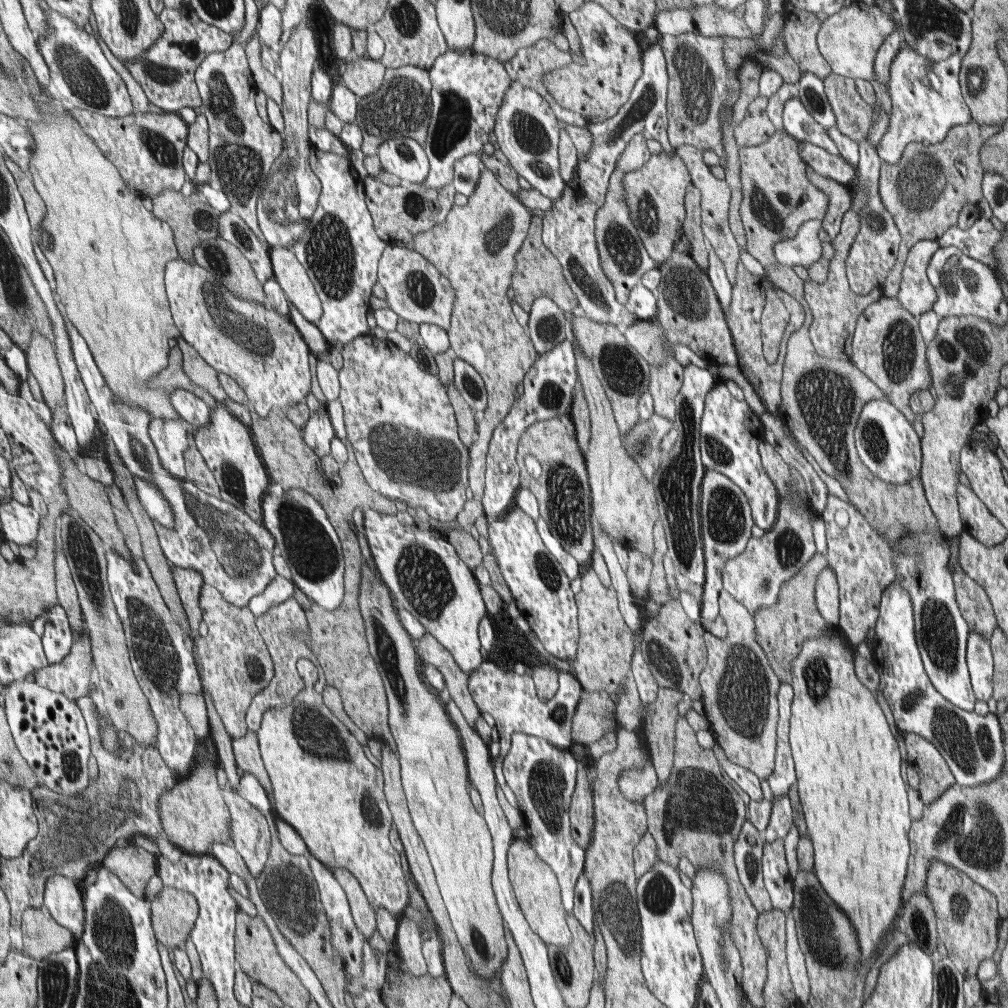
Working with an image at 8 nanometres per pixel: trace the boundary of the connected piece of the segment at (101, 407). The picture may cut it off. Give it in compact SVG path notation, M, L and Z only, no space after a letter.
M70 320L65 324L75 364L95 409L100 429L114 442L118 456L127 470L137 478L156 486L172 508L174 514L172 529L153 521L160 548L169 564L198 571L203 575L204 583L219 591L230 604L242 608L248 606L248 600L260 594L276 576L272 566L273 534L240 507L226 502L220 496L215 497L207 491L201 491L187 478L177 480L176 476L162 467L154 442L148 435L150 428L148 424L152 422L152 415L144 408L132 408L117 400L102 372L97 368L86 340L72 326L72 322L70 324Z

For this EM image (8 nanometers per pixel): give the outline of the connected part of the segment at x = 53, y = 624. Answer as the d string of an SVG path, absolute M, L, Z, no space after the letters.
M57 603L50 609L44 634L41 636L43 650L49 664L60 662L64 656L70 653L72 647L73 634L70 621L68 621L66 610Z

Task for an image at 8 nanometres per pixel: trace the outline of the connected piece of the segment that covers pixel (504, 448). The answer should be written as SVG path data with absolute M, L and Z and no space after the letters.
M570 340L563 341L550 352L538 356L538 360L524 378L524 394L495 429L490 452L487 454L486 490L482 500L488 523L498 520L516 506L516 495L521 488L520 468L516 460L517 446L524 430L540 420L568 414L572 405L574 385L578 380L575 356L576 352Z

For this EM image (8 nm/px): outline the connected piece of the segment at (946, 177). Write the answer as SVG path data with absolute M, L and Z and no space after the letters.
M971 120L969 123L954 126L940 144L911 142L906 145L900 161L894 164L881 161L880 198L884 203L884 207L892 213L892 218L900 233L897 260L888 276L886 276L883 286L883 294L886 297L895 297L900 291L903 268L912 245L921 240L938 240L950 226L957 224L960 210L964 208L964 202L977 203L983 198L982 181L985 171L982 167L982 162L980 162L980 147L990 136L997 134L1001 130L1001 126L1002 123L998 125L981 125Z

